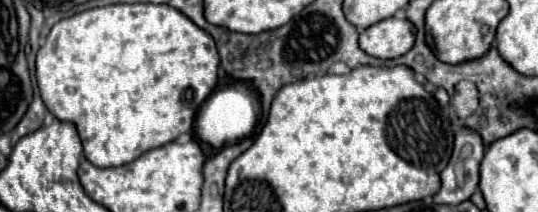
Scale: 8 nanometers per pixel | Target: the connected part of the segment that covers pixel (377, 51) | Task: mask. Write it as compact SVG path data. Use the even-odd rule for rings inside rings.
M388 17L360 33L360 49L378 59L394 59L414 45L412 23L408 19Z

